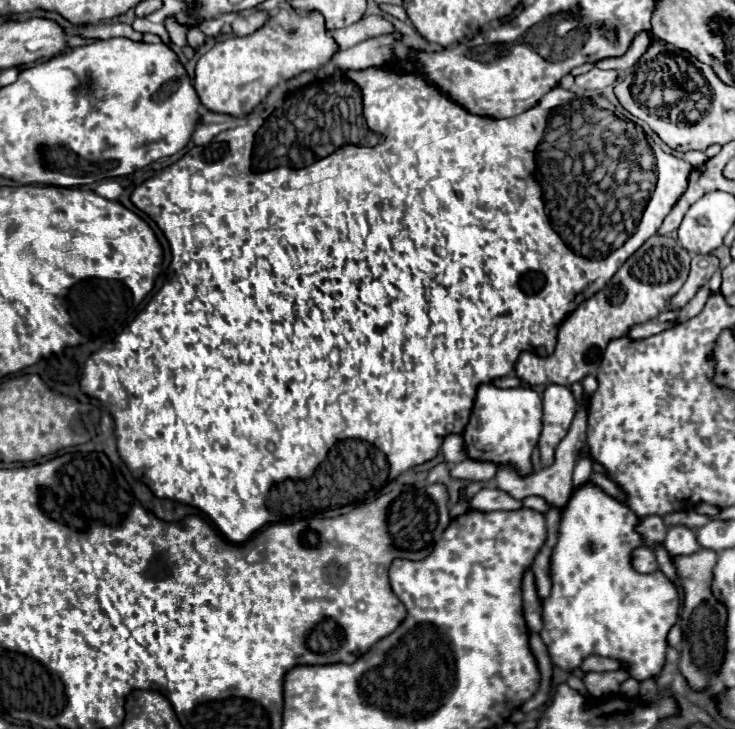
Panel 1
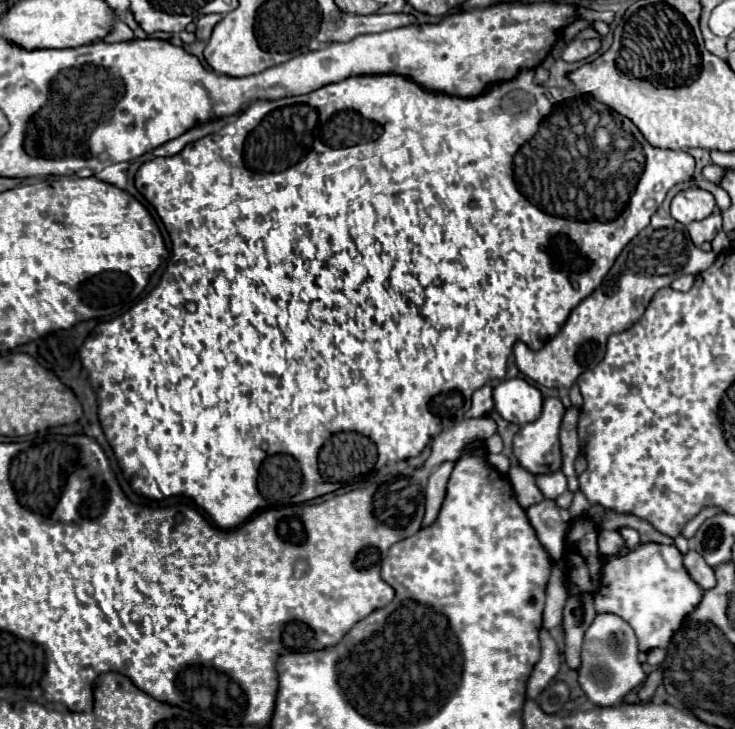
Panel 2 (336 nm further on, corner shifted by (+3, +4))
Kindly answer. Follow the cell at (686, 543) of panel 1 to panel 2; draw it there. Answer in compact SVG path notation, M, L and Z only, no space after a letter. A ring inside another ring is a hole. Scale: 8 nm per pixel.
M639 544L637 548L617 554L617 556L605 556L605 564L601 566L601 588L595 594L595 610L597 612L611 612L621 616L629 622L629 626L635 630L639 640L639 650L649 652L653 648L667 648L669 640L681 626L681 620L697 608L703 596L703 588L689 576L687 568L683 566L683 554L675 546L665 544Z

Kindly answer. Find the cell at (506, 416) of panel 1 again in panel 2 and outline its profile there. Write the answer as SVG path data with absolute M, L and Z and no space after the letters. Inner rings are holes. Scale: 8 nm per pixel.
M523 378L503 380L493 390L495 410L513 424L527 424L541 416L543 394Z

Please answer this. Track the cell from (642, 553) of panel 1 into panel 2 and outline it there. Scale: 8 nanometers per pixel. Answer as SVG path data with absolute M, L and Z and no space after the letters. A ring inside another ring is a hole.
M599 528L599 532L597 532L597 548L599 548L601 556L619 554L625 548L625 542L623 542L623 538L621 538L621 534L617 530Z

